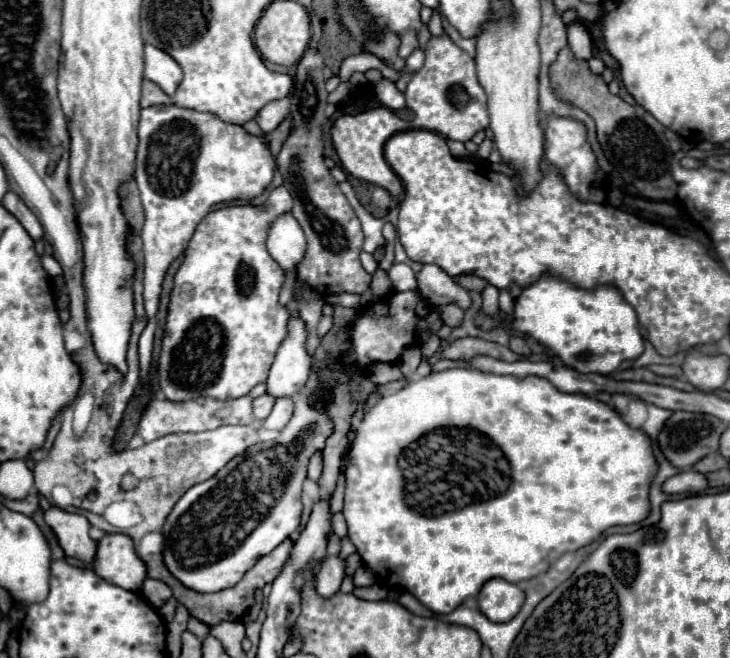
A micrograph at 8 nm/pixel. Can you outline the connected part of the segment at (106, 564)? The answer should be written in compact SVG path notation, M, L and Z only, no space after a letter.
M108 534L98 542L94 570L130 592L138 592L146 580L146 562L136 554L132 538L126 534Z

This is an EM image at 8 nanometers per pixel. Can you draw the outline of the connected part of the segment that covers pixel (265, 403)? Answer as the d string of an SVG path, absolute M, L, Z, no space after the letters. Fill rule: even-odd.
M262 394L260 398L256 398L254 404L252 404L252 408L254 408L254 412L252 412L254 420L264 420L264 418L272 412L274 402L276 402L276 400L274 400L270 394Z

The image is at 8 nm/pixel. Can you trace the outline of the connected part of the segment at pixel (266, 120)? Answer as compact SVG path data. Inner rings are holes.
M280 98L274 102L268 102L258 114L256 114L256 122L262 128L264 134L272 132L290 112L290 98Z

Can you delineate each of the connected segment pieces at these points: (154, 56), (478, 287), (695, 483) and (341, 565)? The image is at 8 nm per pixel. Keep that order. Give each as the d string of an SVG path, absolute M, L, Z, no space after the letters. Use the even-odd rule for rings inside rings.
M146 44L144 48L144 78L156 82L168 96L174 96L182 82L182 70L178 62L164 50Z
M474 274L456 276L456 278L454 278L454 282L456 282L456 284L460 284L462 288L466 288L466 290L476 290L476 292L482 292L482 290L488 286L488 282L486 282L484 278L478 278L478 276L474 276Z
M682 470L680 474L668 478L668 482L664 482L662 490L666 494L698 494L704 492L708 488L708 480L702 472L696 470Z
M338 554L326 556L322 560L322 566L316 574L316 590L322 598L330 598L340 590L340 584L346 576L346 560Z

